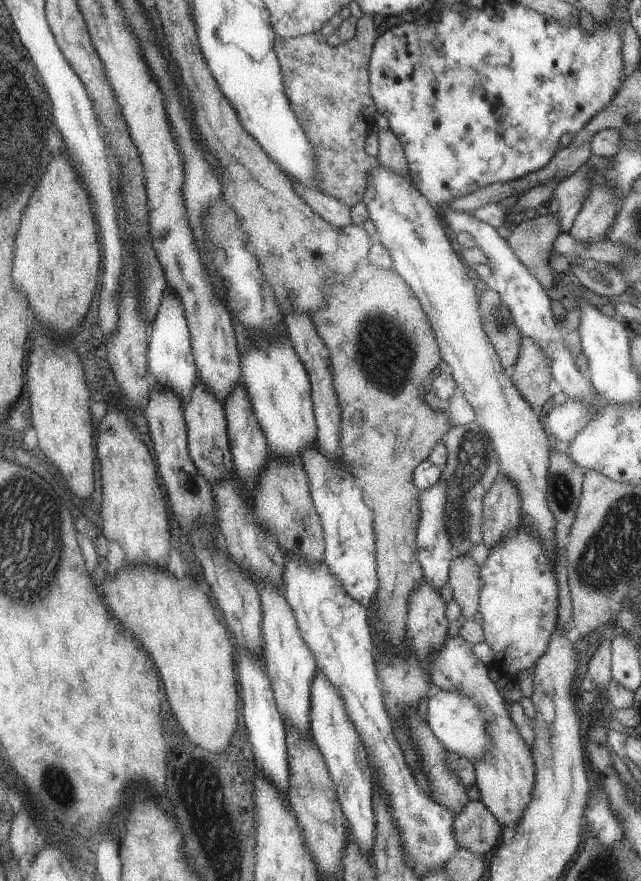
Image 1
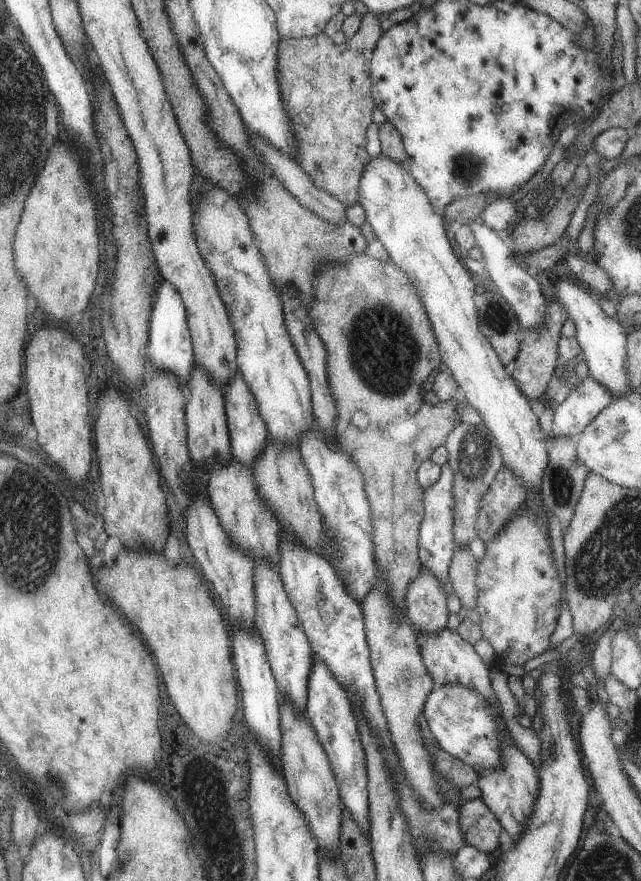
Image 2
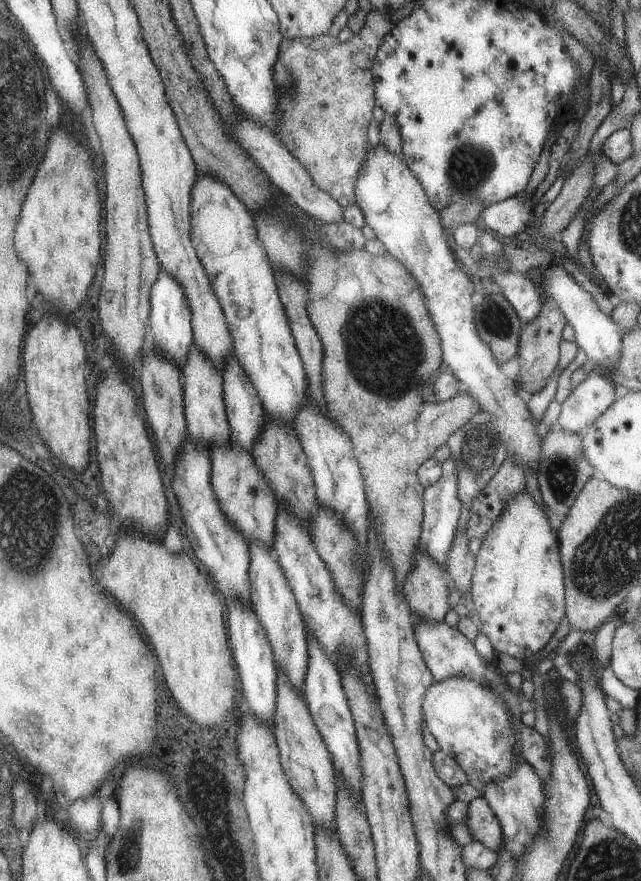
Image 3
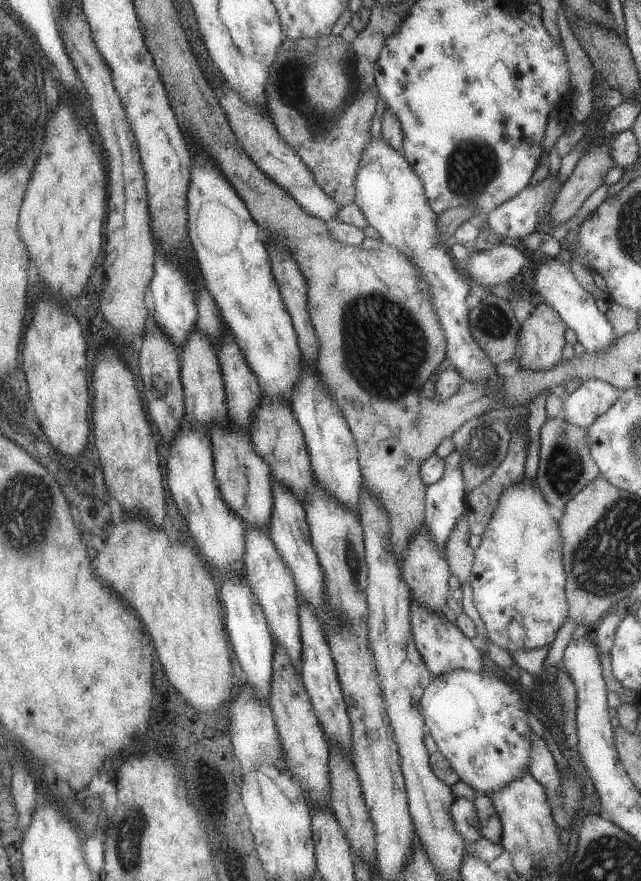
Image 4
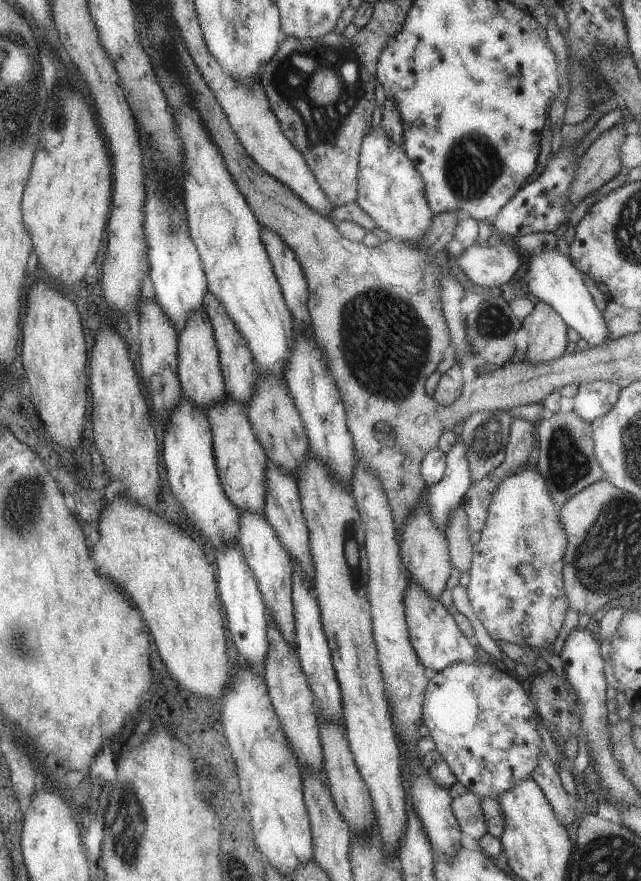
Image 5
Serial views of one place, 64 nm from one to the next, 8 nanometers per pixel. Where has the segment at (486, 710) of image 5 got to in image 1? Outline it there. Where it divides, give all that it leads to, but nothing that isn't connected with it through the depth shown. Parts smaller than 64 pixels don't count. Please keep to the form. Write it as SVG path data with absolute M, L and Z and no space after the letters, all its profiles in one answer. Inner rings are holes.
M434 689L427 705L427 723L438 742L449 750L450 754L464 756L475 763L488 748L488 736L485 735L485 720L480 706L470 696L460 692Z

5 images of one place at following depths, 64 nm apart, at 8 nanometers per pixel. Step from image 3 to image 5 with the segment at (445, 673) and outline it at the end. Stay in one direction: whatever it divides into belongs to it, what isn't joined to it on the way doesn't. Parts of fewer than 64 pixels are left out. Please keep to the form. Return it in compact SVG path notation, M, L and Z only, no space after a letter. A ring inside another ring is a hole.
M409 580L408 588L404 592L404 610L406 622L408 622L408 636L418 655L420 662L429 673L444 670L446 666L456 662L476 662L476 649L472 639L469 639L459 628L453 614L442 604L440 598L432 598L424 592L424 588L418 582Z

